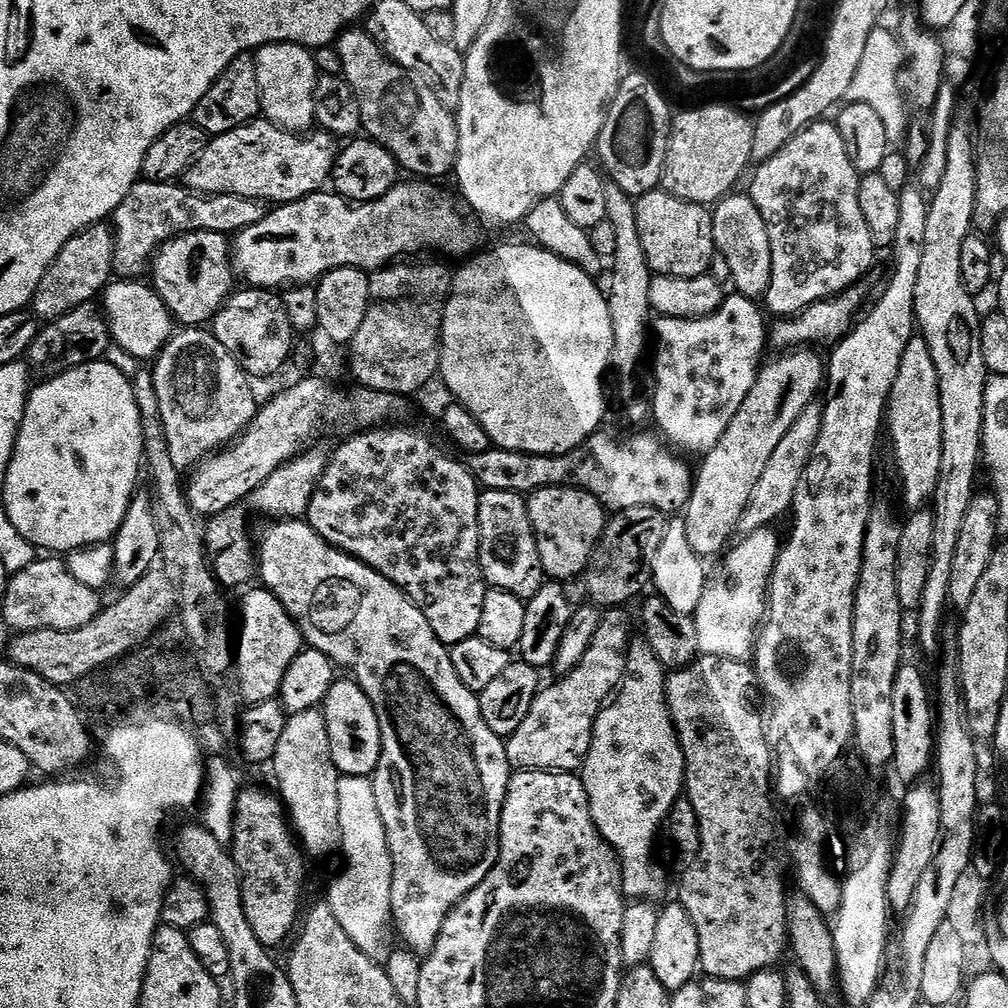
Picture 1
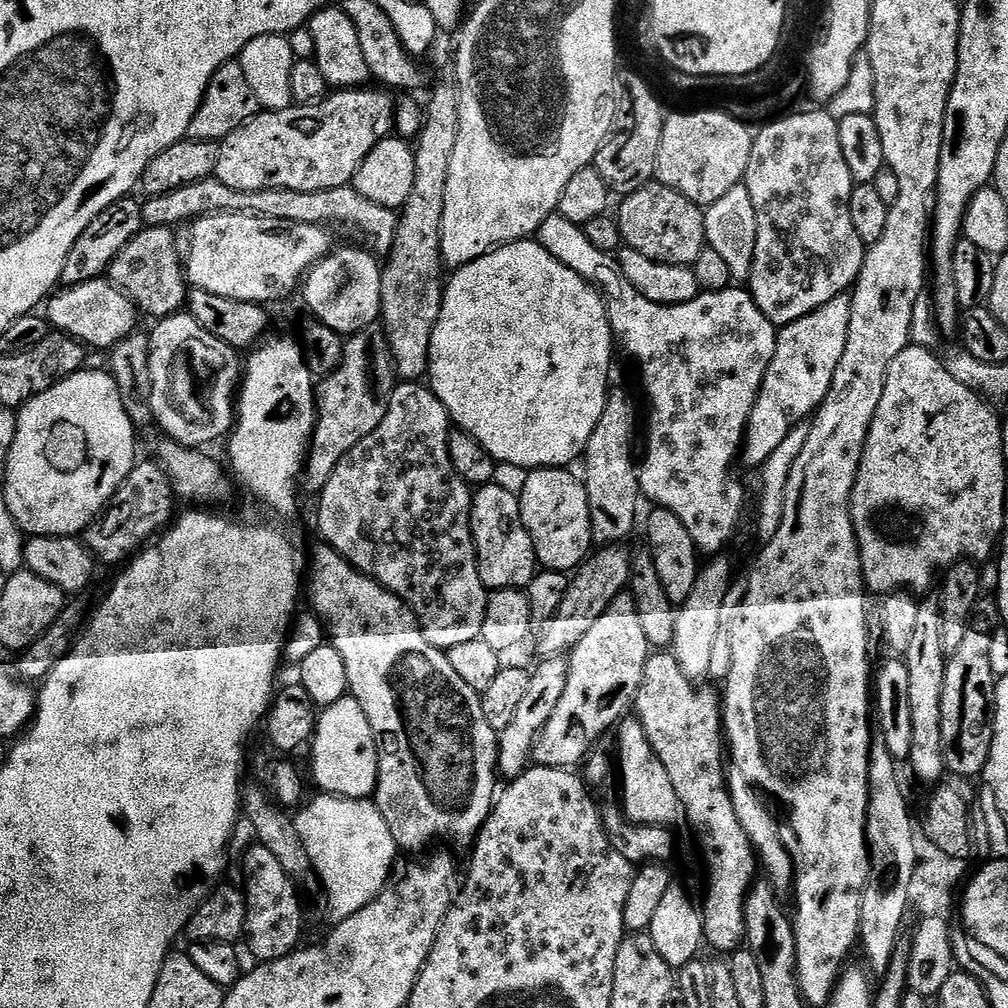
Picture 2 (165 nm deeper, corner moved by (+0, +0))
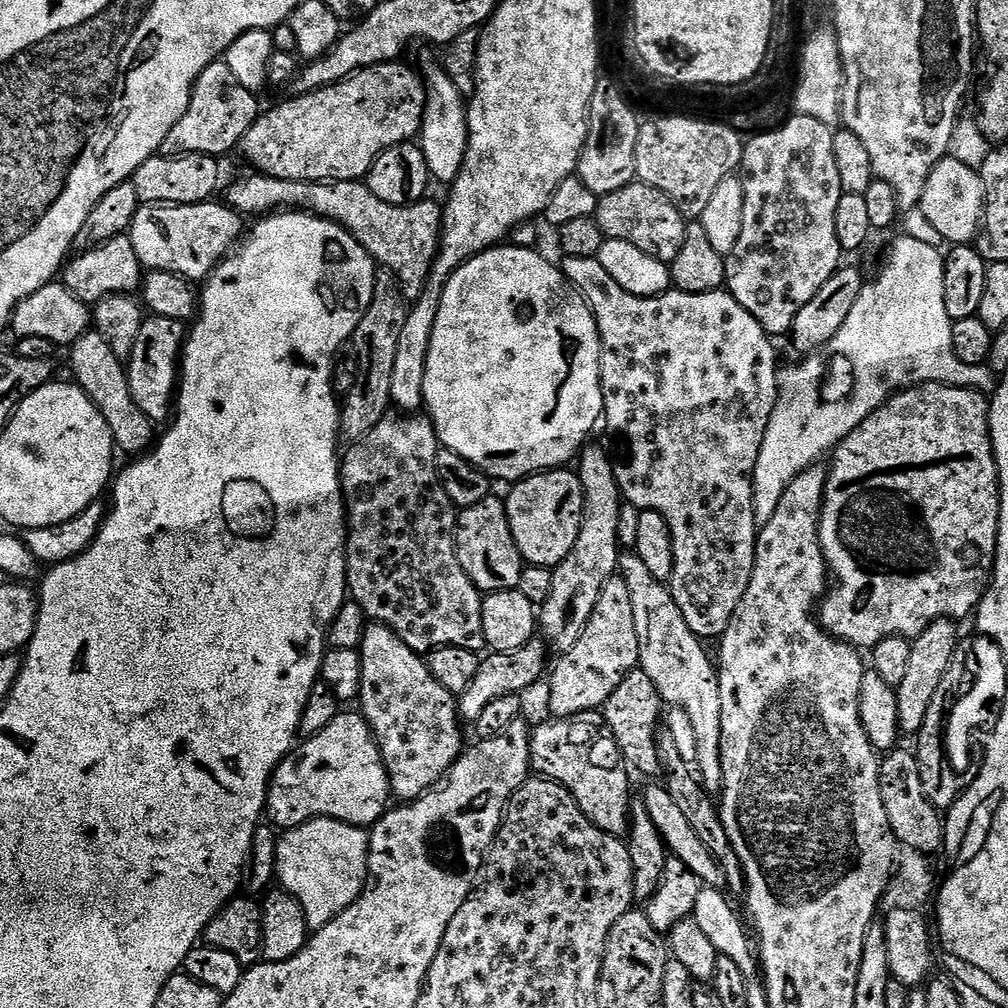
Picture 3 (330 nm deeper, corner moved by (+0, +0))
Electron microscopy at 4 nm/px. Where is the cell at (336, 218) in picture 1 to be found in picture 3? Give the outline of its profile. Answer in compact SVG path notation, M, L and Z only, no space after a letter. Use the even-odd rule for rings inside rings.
M216 203L141 204L126 233L141 265L157 272L176 272L189 282L207 280L220 261L237 247L245 231L245 221L235 208Z

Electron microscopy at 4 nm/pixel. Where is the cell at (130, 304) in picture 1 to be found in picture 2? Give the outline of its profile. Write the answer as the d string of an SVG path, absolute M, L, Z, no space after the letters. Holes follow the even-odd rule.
M104 278L82 282L73 288L57 291L47 301L47 308L46 319L57 333L73 336L75 340L79 340L92 350L110 350L122 338L126 338L138 328L136 305L125 292L121 292L115 284Z

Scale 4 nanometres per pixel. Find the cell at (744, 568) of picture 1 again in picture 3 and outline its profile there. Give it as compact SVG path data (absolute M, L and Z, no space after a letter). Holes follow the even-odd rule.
M904 236L901 240L896 240L892 244L892 249L888 252L888 265L884 268L884 273L877 278L876 281L865 283L864 288L858 294L858 302L854 302L854 310L850 310L850 318L846 318L846 322L842 322L842 330L838 330L838 334L834 334L834 338L830 338L824 345L817 348L815 352L807 353L803 357L801 364L796 364L793 368L783 369L782 375L778 380L778 392L776 397L776 405L774 406L774 414L770 414L770 426L766 426L766 438L762 438L762 446L758 454L758 462L754 466L754 474L752 475L752 485L754 486L754 518L757 525L763 526L766 522L770 522L770 517L774 514L774 509L778 507L778 501L782 498L782 494L786 494L786 486L790 486L790 482L794 482L794 478L798 478L798 474L802 470L812 467L821 458L833 451L849 434L856 429L862 422L866 422L866 418L874 410L881 408L890 397L896 395L897 392L911 388L918 384L950 384L954 388L975 388L977 392L985 394L991 393L995 389L998 380L994 375L991 367L983 364L967 364L958 358L958 354L954 354L954 338L952 337L953 321L950 314L946 314L946 290L944 289L944 256L932 244L927 244L924 240L919 240L916 236Z

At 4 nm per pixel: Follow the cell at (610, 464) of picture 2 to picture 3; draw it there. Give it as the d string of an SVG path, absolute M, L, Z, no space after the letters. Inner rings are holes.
M595 442L589 443L579 453L579 460L578 475L584 491L584 517L580 523L578 542L574 542L574 550L570 550L568 557L552 569L550 598L546 598L538 612L538 628L543 639L555 651L557 648L560 654L569 652L574 642L578 642L602 594L602 586L611 576L617 575L622 555L622 545L618 538L622 497L616 481L616 464L608 457L607 450L599 448Z

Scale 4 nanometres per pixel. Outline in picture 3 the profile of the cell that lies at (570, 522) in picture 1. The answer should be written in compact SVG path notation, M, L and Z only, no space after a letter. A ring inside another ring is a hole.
M561 466L526 476L513 483L512 493L506 496L510 534L514 534L514 542L525 565L553 569L568 557L570 550L574 550L574 542L578 542L584 517L584 491L579 475L568 470Z

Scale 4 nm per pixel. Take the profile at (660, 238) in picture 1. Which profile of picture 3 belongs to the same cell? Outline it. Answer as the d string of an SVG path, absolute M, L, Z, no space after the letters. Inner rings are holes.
M639 182L630 183L622 190L614 190L614 194L599 197L595 218L607 239L628 240L638 246L638 250L665 262L678 258L678 250L682 250L688 229L681 205L662 194L662 190Z

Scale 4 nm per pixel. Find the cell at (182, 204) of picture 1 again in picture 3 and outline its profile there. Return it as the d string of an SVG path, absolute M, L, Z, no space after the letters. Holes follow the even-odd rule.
M263 174L251 175L234 181L228 188L226 203L229 208L235 208L241 217L260 218L265 214L284 209L303 210L328 220L335 220L352 233L354 239L368 251L380 268L389 268L394 273L407 300L414 302L424 293L440 246L440 233L444 230L443 207L439 203L436 205L432 198L425 198L416 204L394 206L390 202L382 202L382 198L377 198L367 183L359 180L283 180Z

